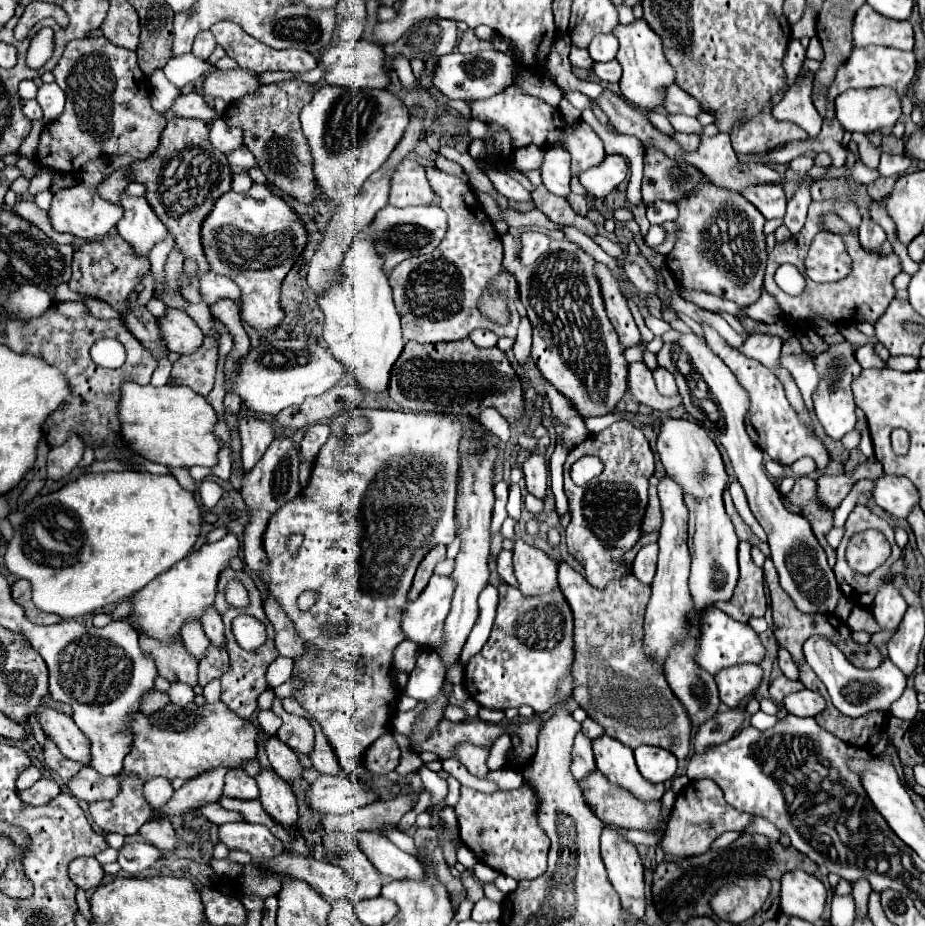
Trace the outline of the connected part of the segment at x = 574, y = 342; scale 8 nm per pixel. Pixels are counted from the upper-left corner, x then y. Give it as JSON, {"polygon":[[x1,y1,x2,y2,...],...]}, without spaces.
{"polygon":[[508,228,506,234,502,234,504,242,504,267,510,274,516,276,518,280,518,290,522,304,528,312,528,320,532,324,532,360,542,372,542,376,552,382,566,398,572,400,576,406,578,414,582,418,590,416,602,416,612,412,612,408,622,400,626,392,626,374,628,374,628,362,624,360,622,352,624,348,618,342,616,330,610,324,604,302,602,302,602,292,598,286,598,278,594,274,596,260,586,254,580,246,576,248,574,242,570,242,562,230,548,230,546,236,550,238,550,248,542,258,538,258,532,266,524,266,518,260,520,252,520,234,522,230,518,228]]}

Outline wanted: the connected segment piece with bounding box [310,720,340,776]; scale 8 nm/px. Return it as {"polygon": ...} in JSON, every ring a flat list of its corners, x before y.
{"polygon":[[312,720,312,726,316,730,316,742,314,742,314,750,310,752,310,760,312,760,312,766,320,772,320,774,338,774,340,770,340,764,336,760,336,754,328,742,328,738,322,734,322,728,318,726,316,720]]}

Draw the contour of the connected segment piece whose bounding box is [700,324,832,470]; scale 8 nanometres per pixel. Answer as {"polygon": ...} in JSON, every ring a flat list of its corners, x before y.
{"polygon":[[700,324,700,326,704,330,706,344,712,348,712,352,716,356,720,356,724,360,724,364,732,370,732,374,738,378,742,388,748,392,748,398,750,398,748,414,750,416,746,416,746,430,748,430,750,438,754,440,754,444,758,448,762,448,772,460,780,462,782,466,790,466,798,458,810,456,816,462,818,470,826,470,828,464,832,462,832,452,828,450,828,446,824,444,822,438,818,438,814,432,810,432,800,422,796,410,786,400,780,380,766,366,762,366,758,360,752,360,752,358,744,356,740,350,732,348,712,326,706,326,706,324]]}

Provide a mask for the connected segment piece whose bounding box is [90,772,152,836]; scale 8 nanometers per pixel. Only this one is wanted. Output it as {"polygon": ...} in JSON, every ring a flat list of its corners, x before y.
{"polygon":[[124,772,118,774,118,780,122,784,122,792,114,800,92,802,90,814,102,830,130,836,152,818,152,808,142,796,142,780,126,776]]}

